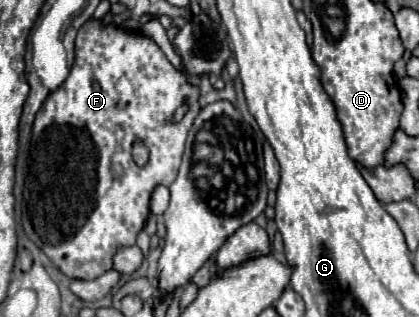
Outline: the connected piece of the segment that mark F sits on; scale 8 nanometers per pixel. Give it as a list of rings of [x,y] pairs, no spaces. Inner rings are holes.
[[[89,19],[89,23],[85,23],[85,27],[81,27],[81,31],[77,33],[75,39],[75,63],[71,67],[69,77],[63,81],[63,85],[49,93],[49,97],[45,99],[43,107],[39,109],[35,123],[33,123],[33,137],[31,137],[31,151],[23,149],[17,161],[17,167],[23,169],[23,179],[25,179],[25,189],[23,189],[23,225],[27,229],[27,235],[31,235],[31,241],[35,241],[35,245],[61,269],[61,273],[65,273],[71,279],[95,279],[99,275],[103,275],[105,271],[109,271],[111,259],[117,253],[117,249],[133,245],[137,233],[143,229],[147,217],[149,217],[149,201],[151,201],[151,193],[157,185],[171,185],[173,179],[177,177],[177,169],[181,165],[181,157],[183,157],[183,145],[185,145],[185,137],[189,133],[189,127],[193,125],[193,119],[199,113],[199,89],[193,87],[187,77],[177,71],[167,57],[163,55],[163,51],[155,45],[155,41],[143,37],[139,31],[125,31],[119,27],[103,27],[101,21]],[[187,105],[187,113],[179,123],[169,123],[169,119],[173,117],[173,113],[177,111],[177,107]],[[135,139],[141,139],[147,149],[149,149],[149,161],[145,167],[137,167],[137,163],[131,157],[131,145]]]

